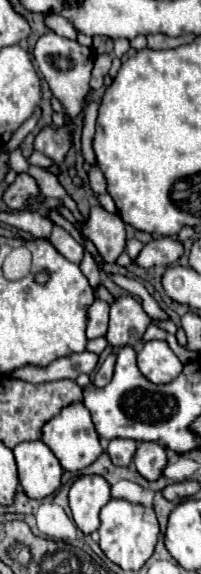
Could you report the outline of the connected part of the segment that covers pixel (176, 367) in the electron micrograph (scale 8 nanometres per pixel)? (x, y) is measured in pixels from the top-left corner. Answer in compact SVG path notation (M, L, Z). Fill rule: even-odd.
M150 340L138 352L138 368L140 372L154 384L168 384L176 376L180 376L184 364L170 350L170 346L162 340Z

